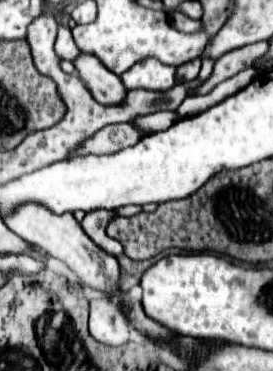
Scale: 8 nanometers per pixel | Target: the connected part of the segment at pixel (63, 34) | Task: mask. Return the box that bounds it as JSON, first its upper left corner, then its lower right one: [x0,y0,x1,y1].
[56,26,80,62]

